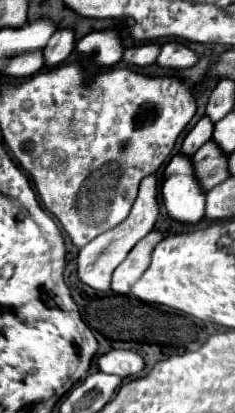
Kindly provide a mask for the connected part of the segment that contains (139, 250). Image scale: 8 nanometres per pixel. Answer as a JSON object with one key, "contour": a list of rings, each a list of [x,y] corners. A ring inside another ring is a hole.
{"contour":[[[152,231],[136,243],[136,249],[132,249],[132,253],[128,253],[128,257],[122,261],[120,269],[116,269],[116,273],[112,275],[114,293],[126,295],[132,289],[132,285],[138,281],[138,277],[148,269],[152,249],[160,243],[160,239],[162,239],[162,233]]]}

